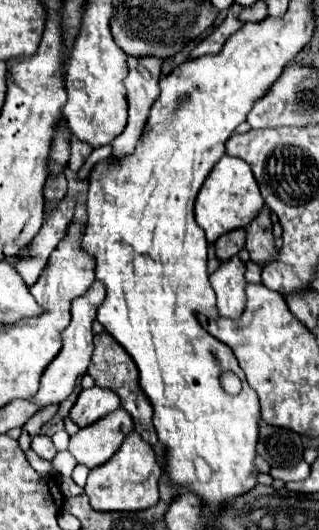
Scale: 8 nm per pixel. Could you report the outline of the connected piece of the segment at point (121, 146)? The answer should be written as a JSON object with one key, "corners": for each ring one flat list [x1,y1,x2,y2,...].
{"corners":[[127,58,129,74,125,78,127,100,129,100,129,122,121,136,111,144,111,158,121,158,121,154,131,154,137,140,143,134,149,110,159,96,159,74,163,60,151,58]]}

